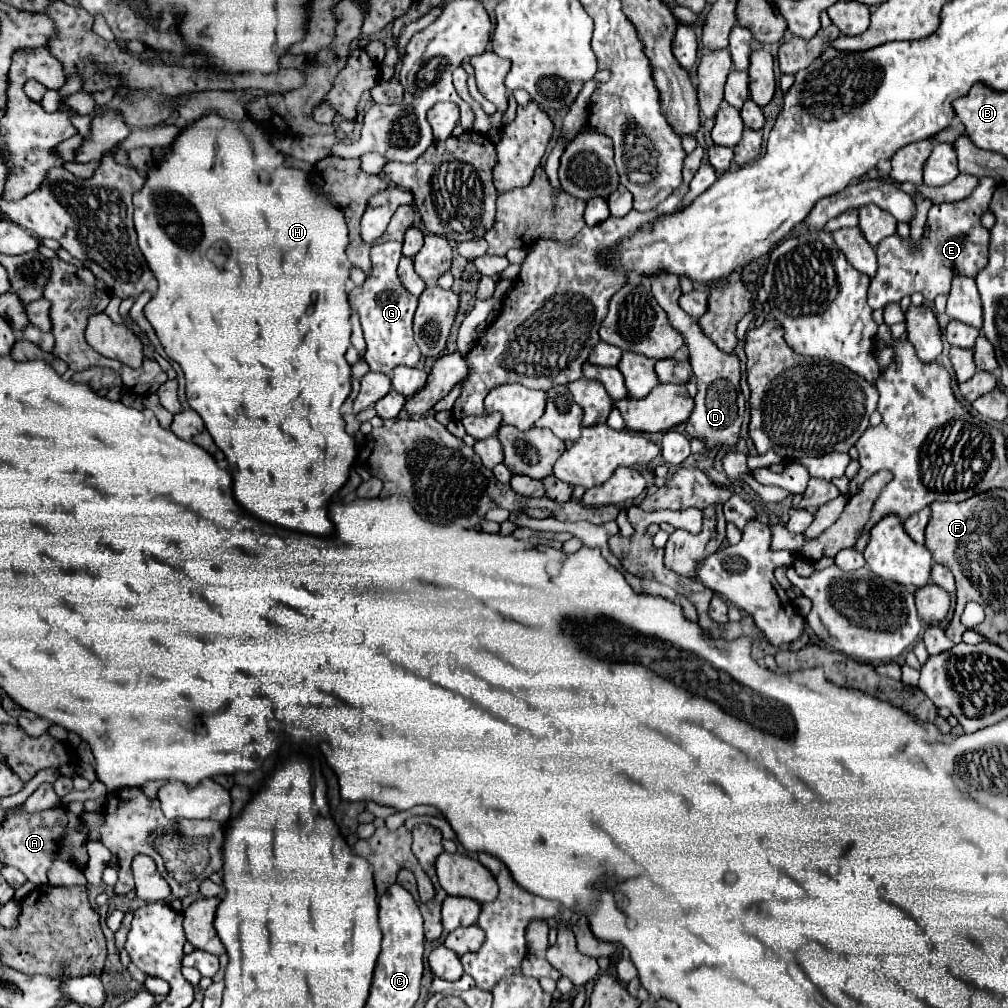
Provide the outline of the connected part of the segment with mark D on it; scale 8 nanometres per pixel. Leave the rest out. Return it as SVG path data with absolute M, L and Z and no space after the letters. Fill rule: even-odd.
M642 277L642 285L648 287L654 295L654 299L658 301L658 305L666 311L670 325L680 331L680 335L686 341L686 347L690 351L690 365L694 371L694 379L698 385L698 393L694 397L694 411L686 421L686 435L692 439L704 439L706 451L712 451L714 447L722 447L722 449L736 449L738 439L740 439L740 429L742 429L742 421L744 421L744 411L738 405L738 397L740 397L740 359L736 353L724 353L720 351L714 341L700 329L698 319L690 317L688 313L684 313L678 305L678 295L676 291L680 291L680 281L678 277L650 277L650 281L646 281Z

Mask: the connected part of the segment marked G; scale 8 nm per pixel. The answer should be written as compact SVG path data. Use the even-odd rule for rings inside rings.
M388 241L372 245L372 275L364 281L362 287L348 291L348 301L354 313L360 317L360 325L366 339L364 359L370 365L370 371L390 375L394 367L416 367L420 361L420 349L412 337L412 317L418 305L418 299L410 295L396 275L398 261L402 257L402 243Z

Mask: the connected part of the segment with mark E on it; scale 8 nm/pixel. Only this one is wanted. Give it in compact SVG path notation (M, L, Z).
M982 177L970 197L954 203L932 205L926 221L926 239L922 239L918 251L912 251L910 245L900 245L898 235L886 237L882 243L878 243L878 271L870 281L868 305L872 309L882 309L884 305L892 301L898 303L904 295L912 295L916 291L932 303L936 295L948 295L954 273L976 277L986 267L986 245L990 239L988 229L980 225L980 215L988 209L994 187L996 183L992 177Z

